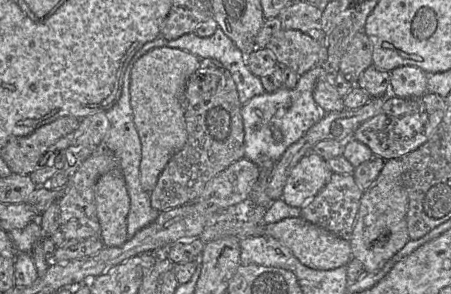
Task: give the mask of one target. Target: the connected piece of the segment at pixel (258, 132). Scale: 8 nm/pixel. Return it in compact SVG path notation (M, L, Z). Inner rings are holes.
M316 66L299 76L295 88L281 87L272 93L264 92L252 97L241 107L244 128L244 157L255 163L260 169L271 169L282 157L287 148L297 142L323 116L324 112L313 97L316 82L320 78L331 78L322 67ZM273 130L280 130L281 141L275 141Z

